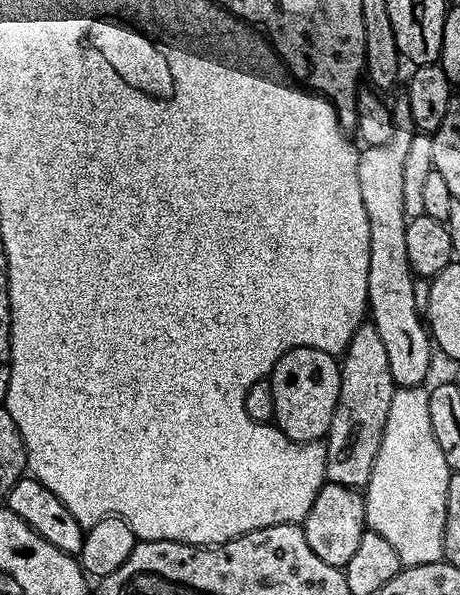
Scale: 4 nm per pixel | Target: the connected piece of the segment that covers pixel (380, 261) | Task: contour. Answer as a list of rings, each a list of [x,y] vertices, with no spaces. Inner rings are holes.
[[[405,99],[392,102],[393,134],[387,143],[370,145],[362,148],[357,154],[359,159],[359,191],[363,195],[363,208],[367,211],[367,231],[369,232],[369,258],[367,259],[367,295],[369,296],[368,316],[383,339],[383,348],[387,351],[387,363],[391,367],[394,386],[409,391],[414,387],[426,384],[425,376],[429,373],[429,364],[433,361],[435,346],[431,334],[423,320],[422,310],[415,303],[415,274],[407,259],[407,223],[403,207],[403,163],[410,150],[412,137],[415,134],[411,107]]]

